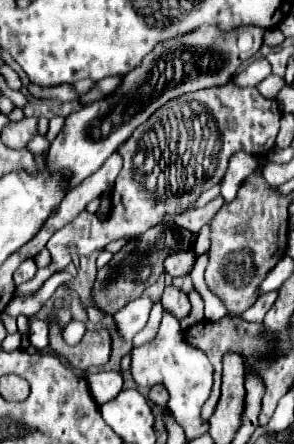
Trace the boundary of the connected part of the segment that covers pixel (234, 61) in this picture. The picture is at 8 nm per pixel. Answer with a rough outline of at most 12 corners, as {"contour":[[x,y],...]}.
{"contour":[[259,26],[161,42],[115,94],[65,120],[47,150],[69,190],[135,126],[187,92],[227,84]]}

